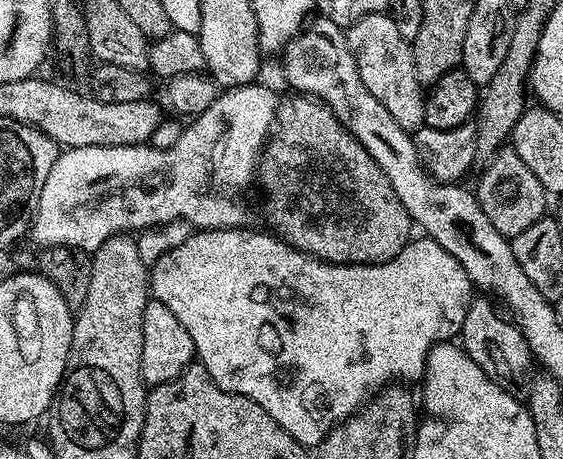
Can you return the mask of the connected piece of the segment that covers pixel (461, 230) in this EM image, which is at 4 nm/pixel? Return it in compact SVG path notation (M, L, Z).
M319 16L306 23L305 29L296 34L283 58L283 74L292 91L306 94L326 102L337 120L377 160L377 164L389 176L397 200L405 204L412 223L419 226L426 237L432 238L445 252L471 254L471 222L483 211L478 197L463 184L438 182L423 169L423 161L415 147L415 139L381 105L381 100L361 84L359 69L353 52L347 43L344 27L333 20Z

